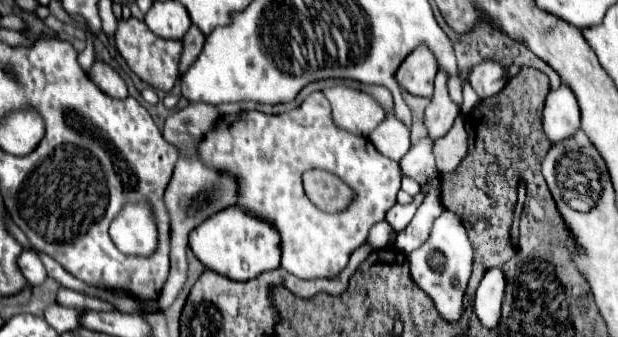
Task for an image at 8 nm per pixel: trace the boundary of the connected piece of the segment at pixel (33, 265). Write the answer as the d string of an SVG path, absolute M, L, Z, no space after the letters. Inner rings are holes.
M23 250L19 254L19 258L17 258L17 266L21 268L23 278L31 286L37 286L37 284L41 284L47 278L47 272L45 272L43 264L41 264L37 252L33 252L33 250Z

